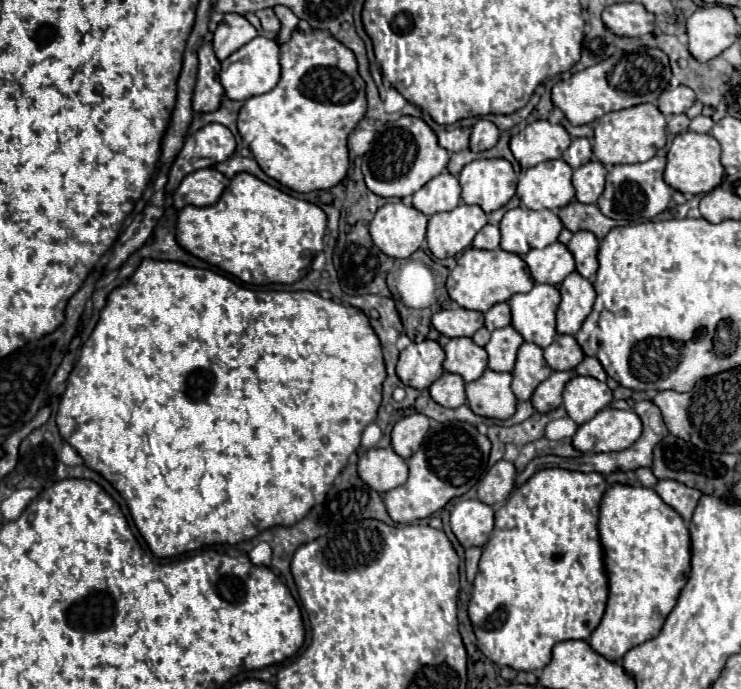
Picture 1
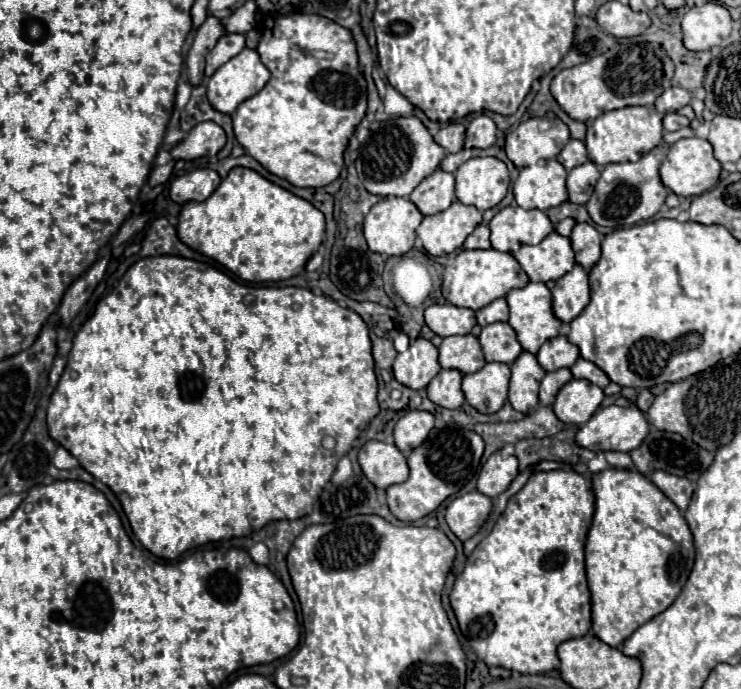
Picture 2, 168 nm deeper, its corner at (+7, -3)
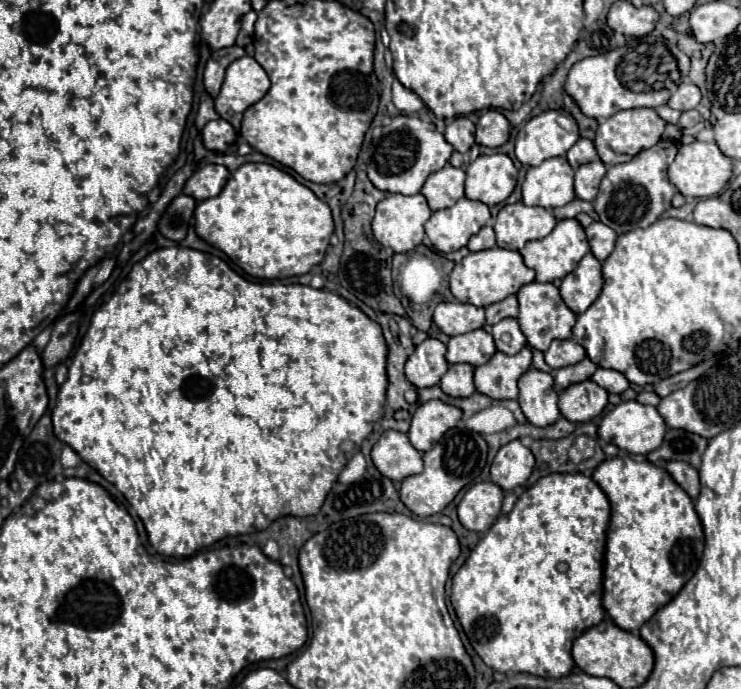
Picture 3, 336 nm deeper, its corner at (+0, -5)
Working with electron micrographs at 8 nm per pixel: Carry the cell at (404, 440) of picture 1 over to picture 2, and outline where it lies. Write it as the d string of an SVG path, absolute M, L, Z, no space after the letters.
M410 410L396 422L394 428L394 444L404 452L410 454L416 446L424 442L428 432L434 428L434 414L426 410Z

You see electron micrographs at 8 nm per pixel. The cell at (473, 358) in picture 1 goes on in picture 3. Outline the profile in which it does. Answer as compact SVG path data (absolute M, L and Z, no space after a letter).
M473 330L467 334L453 336L447 344L447 362L449 364L471 364L473 368L483 366L497 352L493 336L485 330Z

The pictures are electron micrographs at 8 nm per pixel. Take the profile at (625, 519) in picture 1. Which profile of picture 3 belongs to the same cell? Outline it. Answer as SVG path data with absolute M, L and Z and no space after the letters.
M629 456L627 458L607 458L605 462L601 462L595 468L593 480L601 486L601 490L607 494L607 498L611 502L611 522L609 522L609 528L607 528L605 566L603 566L603 608L605 608L605 612L609 614L609 618L615 626L619 626L621 630L627 630L627 632L637 632L659 608L663 608L663 604L671 602L679 594L683 584L687 584L687 580L695 574L695 568L699 566L699 560L701 560L701 554L703 554L703 526L699 524L699 516L695 516L695 508L693 508L691 498L675 484L675 480L671 480L671 476L663 468L657 468L647 460L635 462Z

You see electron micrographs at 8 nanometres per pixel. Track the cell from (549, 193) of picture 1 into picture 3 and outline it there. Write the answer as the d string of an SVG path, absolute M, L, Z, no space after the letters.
M549 158L543 164L529 168L523 182L523 204L557 208L575 198L573 168L565 158Z

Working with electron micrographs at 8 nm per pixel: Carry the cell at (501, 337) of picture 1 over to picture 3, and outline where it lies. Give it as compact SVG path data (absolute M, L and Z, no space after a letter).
M507 318L501 320L493 326L493 338L495 338L495 346L499 352L503 354L517 354L521 348L525 348L527 340L517 324L515 318Z

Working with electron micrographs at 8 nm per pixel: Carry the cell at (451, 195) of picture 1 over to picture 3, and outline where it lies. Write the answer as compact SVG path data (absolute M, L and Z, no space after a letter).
M447 164L445 168L433 172L427 178L421 194L427 198L429 208L435 212L435 210L449 208L457 200L461 200L463 198L463 186L465 186L463 168L455 168L455 166Z

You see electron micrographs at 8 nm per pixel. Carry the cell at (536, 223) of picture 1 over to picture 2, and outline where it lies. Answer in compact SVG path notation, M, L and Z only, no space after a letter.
M516 204L502 208L488 226L492 232L492 248L510 254L514 254L522 244L540 244L554 230L546 212L524 210Z

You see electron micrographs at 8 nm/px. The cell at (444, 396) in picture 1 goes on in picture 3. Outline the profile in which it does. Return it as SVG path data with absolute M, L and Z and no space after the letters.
M451 364L447 374L441 378L439 386L451 398L469 398L475 392L473 366L469 366L469 364Z

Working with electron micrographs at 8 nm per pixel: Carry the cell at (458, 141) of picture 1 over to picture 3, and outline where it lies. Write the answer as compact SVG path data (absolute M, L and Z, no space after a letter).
M467 116L455 118L445 130L445 140L457 150L467 152L475 144L475 124Z

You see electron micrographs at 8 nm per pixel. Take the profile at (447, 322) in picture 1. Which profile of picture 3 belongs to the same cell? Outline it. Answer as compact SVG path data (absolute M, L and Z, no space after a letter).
M443 302L435 308L433 322L443 334L457 336L481 328L485 324L485 310L463 302Z

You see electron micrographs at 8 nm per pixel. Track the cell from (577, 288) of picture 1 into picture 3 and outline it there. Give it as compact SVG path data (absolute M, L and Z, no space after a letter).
M587 254L575 272L563 278L561 282L561 298L565 304L575 312L583 314L601 294L603 276L601 276L601 262L595 256Z

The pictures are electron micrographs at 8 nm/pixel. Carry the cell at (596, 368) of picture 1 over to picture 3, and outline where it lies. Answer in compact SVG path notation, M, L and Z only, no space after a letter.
M597 368L595 374L591 376L591 380L595 384L599 384L601 388L605 388L607 392L615 392L615 394L621 394L629 388L629 382L627 378L617 372L617 370L607 370L607 368Z

